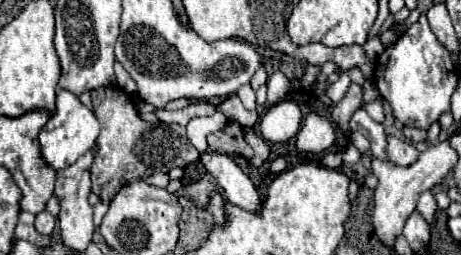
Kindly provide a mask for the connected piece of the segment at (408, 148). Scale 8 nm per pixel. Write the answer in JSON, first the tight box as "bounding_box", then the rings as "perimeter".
{"bounding_box":[388,135,420,167],"perimeter":[[[388,135],[388,155],[390,155],[390,161],[394,161],[396,165],[408,167],[408,165],[416,163],[416,157],[420,155],[420,151],[414,145],[410,145],[408,141]]]}

